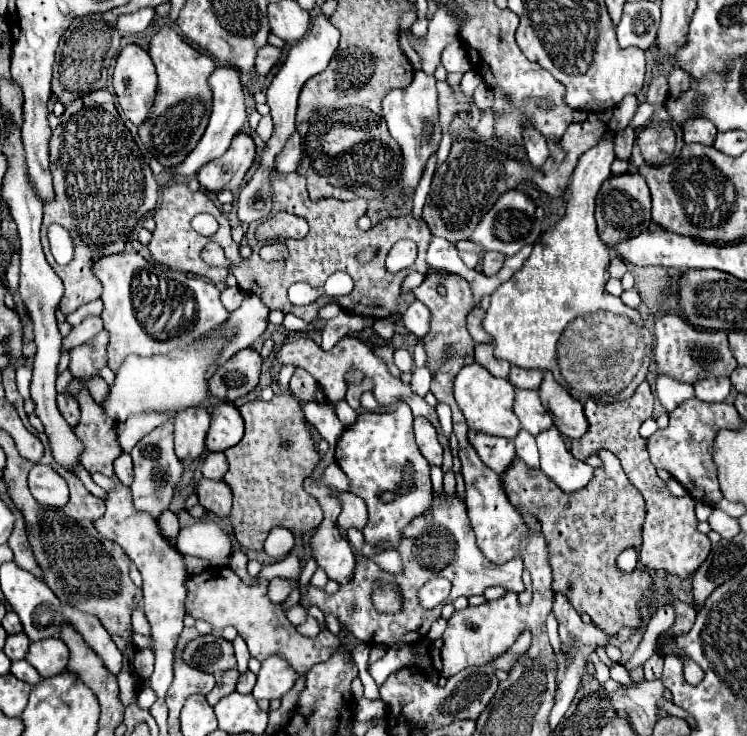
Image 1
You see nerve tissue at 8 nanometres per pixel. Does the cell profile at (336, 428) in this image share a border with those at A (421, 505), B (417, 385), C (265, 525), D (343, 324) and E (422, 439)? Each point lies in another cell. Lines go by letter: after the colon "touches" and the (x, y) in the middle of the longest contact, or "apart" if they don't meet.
A: touches (339, 437)
B: apart
C: touches (303, 415)
D: apart
E: apart

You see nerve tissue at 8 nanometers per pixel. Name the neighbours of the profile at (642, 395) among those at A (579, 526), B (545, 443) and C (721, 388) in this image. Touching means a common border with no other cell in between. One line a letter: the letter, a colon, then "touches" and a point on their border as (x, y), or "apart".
A: touches (632, 485)
B: touches (574, 455)
C: apart

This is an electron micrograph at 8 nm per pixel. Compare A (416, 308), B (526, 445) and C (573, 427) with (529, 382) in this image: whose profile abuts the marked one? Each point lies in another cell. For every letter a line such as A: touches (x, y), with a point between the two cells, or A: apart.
A: apart
B: apart
C: touches (541, 381)

